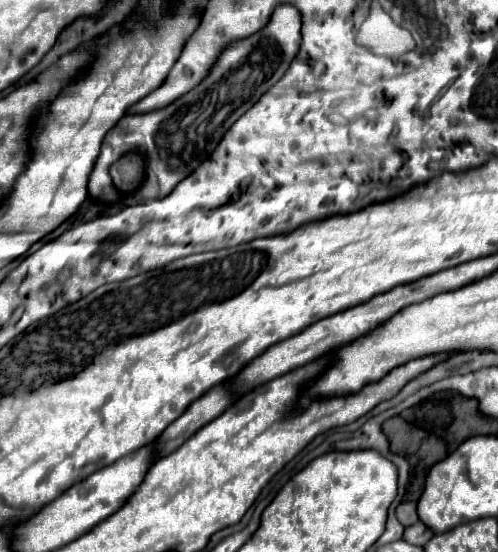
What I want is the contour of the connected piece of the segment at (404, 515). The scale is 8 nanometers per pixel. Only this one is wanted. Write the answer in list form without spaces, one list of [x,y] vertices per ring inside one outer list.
[[[402,502],[396,508],[396,516],[404,526],[412,526],[418,522],[418,514],[416,514],[416,502]]]

